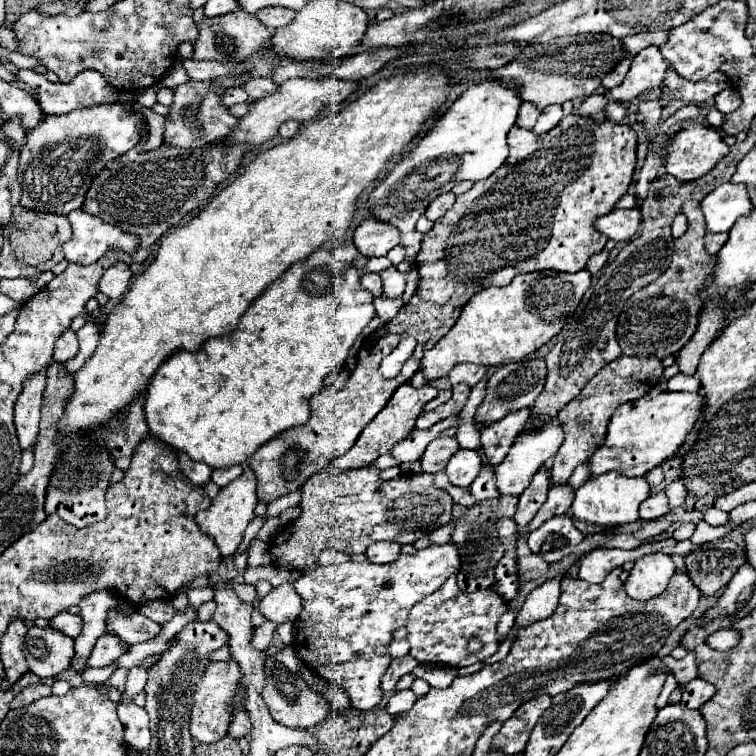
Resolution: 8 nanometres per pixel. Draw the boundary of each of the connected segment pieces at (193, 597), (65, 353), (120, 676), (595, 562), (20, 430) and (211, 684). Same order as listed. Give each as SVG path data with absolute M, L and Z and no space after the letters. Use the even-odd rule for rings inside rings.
M182 587L182 593L188 595L190 605L194 605L194 609L198 609L202 603L210 601L214 597L214 589L212 587L202 587L202 589L192 589L192 587Z
M68 329L68 331L62 333L62 337L58 337L58 341L56 341L54 361L56 361L56 363L66 363L66 361L70 361L76 353L78 353L78 339L76 339L76 333L74 333L72 329Z
M116 669L116 671L112 673L112 677L106 681L106 685L110 685L110 687L116 687L116 689L124 691L126 677L128 677L128 669Z
M668 538L658 542L644 543L640 547L636 547L636 549L630 549L630 551L598 547L598 549L594 549L594 551L580 557L578 577L582 581L588 581L588 583L598 583L598 581L602 581L602 577L606 577L606 573L610 573L610 569L620 567L626 561L634 561L644 553L660 552L676 544L677 542L674 539Z
M46 373L34 375L30 381L26 381L14 409L14 423L16 433L20 441L20 449L26 451L36 445L38 441L38 427L40 427L40 405L42 405L42 389L46 381L42 381Z
M214 661L214 665L208 665L204 677L200 683L196 683L196 687L192 689L194 693L194 707L192 707L192 719L190 719L190 733L194 741L200 743L214 743L218 739L222 739L222 735L226 733L226 727L232 721L232 715L228 713L230 709L230 699L238 687L240 681L240 667L236 661Z

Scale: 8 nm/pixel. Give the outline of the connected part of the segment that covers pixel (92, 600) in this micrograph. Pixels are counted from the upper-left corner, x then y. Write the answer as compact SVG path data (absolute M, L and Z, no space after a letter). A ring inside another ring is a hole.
M100 589L94 593L88 593L80 601L80 615L84 619L82 633L74 639L76 647L76 659L72 661L72 669L78 673L86 667L86 657L90 655L90 649L94 647L94 641L106 631L106 613L110 607L118 605L118 597L110 589Z

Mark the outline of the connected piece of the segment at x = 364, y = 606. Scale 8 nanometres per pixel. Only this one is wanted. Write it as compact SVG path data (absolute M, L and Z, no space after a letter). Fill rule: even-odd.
M454 543L428 545L426 549L418 549L414 555L400 555L394 563L388 565L374 565L368 561L364 563L348 561L342 565L316 567L314 571L302 575L296 581L296 591L304 599L304 609L296 619L298 635L294 641L294 651L310 671L342 687L356 709L360 711L372 709L374 705L378 705L382 697L380 679L386 667L390 665L390 659L384 657L386 647L392 641L392 633L398 627L406 625L406 617L414 603L422 601L422 597L440 589L440 585L448 577L458 575L458 569L460 569L460 553Z

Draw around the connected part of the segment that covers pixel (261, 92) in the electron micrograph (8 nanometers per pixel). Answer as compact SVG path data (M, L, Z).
M248 77L248 81L242 83L242 89L248 93L250 101L258 97L266 97L276 91L276 85L268 77Z

